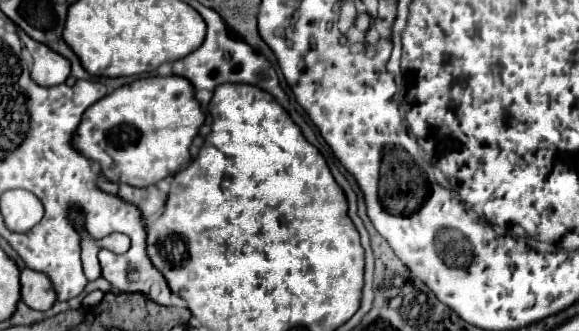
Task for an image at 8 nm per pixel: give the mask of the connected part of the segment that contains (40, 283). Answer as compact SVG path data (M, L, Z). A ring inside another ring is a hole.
M26 267L22 269L20 281L22 281L22 301L26 305L30 305L32 309L40 309L40 311L46 311L54 305L56 289L50 283L50 277L46 273Z

